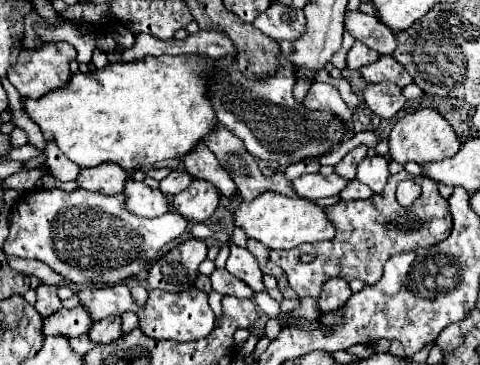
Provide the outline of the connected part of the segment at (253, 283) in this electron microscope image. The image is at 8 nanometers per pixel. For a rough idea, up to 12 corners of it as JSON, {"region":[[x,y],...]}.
{"region":[[231,244],[227,270],[253,292],[267,292],[278,303],[278,289],[263,286],[263,272],[247,248]]}

